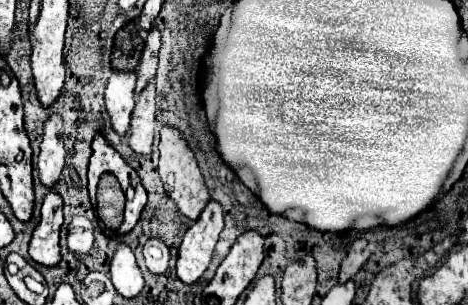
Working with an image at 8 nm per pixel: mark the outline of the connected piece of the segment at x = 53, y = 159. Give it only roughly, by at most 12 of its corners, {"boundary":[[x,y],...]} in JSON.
{"boundary":[[58,113],[44,123],[38,171],[52,189],[64,169],[64,125]]}

